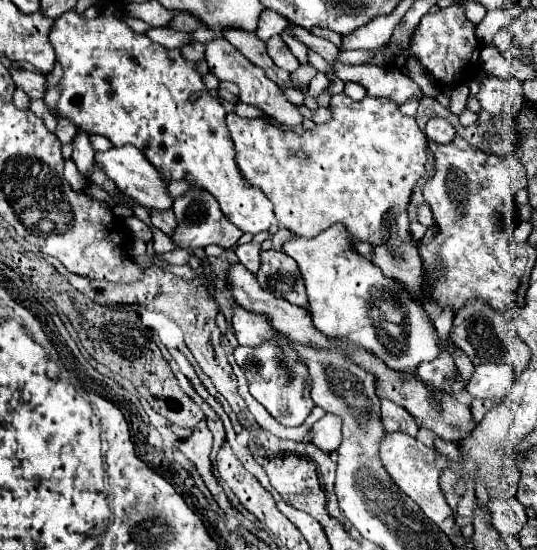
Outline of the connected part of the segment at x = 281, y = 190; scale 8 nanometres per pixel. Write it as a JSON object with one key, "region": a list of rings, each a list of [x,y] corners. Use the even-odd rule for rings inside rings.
{"region":[[[337,94],[337,96],[333,96],[331,98],[331,104],[329,104],[329,110],[331,110],[331,118],[329,118],[329,122],[325,122],[325,124],[319,124],[319,126],[315,126],[313,130],[303,130],[301,134],[297,134],[297,132],[293,132],[293,130],[281,130],[281,128],[275,128],[273,124],[269,124],[267,120],[263,120],[263,118],[241,118],[241,116],[237,116],[235,112],[229,112],[227,114],[227,128],[229,128],[229,132],[231,132],[231,138],[233,138],[233,142],[235,142],[235,152],[237,152],[237,168],[239,168],[239,172],[241,172],[241,176],[243,176],[243,180],[249,184],[249,186],[255,186],[255,188],[261,188],[263,190],[263,194],[273,202],[273,206],[275,206],[275,218],[279,220],[279,224],[283,226],[283,228],[287,228],[287,230],[291,230],[295,236],[303,236],[303,238],[313,238],[313,236],[317,236],[317,234],[321,234],[323,230],[327,230],[331,224],[343,224],[345,228],[347,228],[347,232],[349,232],[349,238],[353,240],[353,242],[369,242],[371,246],[373,246],[373,254],[371,254],[371,262],[377,266],[377,268],[381,268],[381,272],[383,272],[383,276],[385,278],[391,278],[391,280],[395,280],[395,282],[399,282],[401,286],[403,286],[403,290],[417,302],[417,304],[421,304],[421,306],[425,306],[429,312],[433,312],[433,302],[425,296],[425,292],[423,292],[423,286],[425,286],[425,268],[423,268],[423,260],[421,260],[421,256],[419,256],[419,244],[417,244],[417,240],[411,236],[411,232],[409,232],[409,218],[407,218],[407,208],[409,208],[409,200],[411,200],[411,194],[413,194],[413,188],[415,188],[415,184],[417,184],[417,180],[425,174],[425,164],[427,164],[427,158],[429,158],[429,146],[427,146],[427,138],[423,136],[423,132],[419,130],[419,126],[417,126],[417,122],[415,122],[415,118],[409,118],[409,116],[403,116],[401,112],[399,112],[399,108],[393,104],[393,102],[389,102],[389,100],[385,100],[385,98],[371,98],[371,96],[365,96],[363,100],[359,100],[359,102],[355,102],[355,100],[351,100],[351,98],[347,98],[345,94]],[[297,152],[305,152],[305,156],[297,156]]]}

